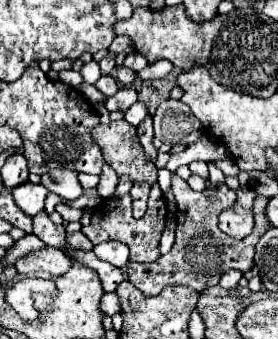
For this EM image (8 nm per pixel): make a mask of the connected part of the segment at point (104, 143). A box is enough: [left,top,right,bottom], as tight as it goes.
[92,120,158,218]

